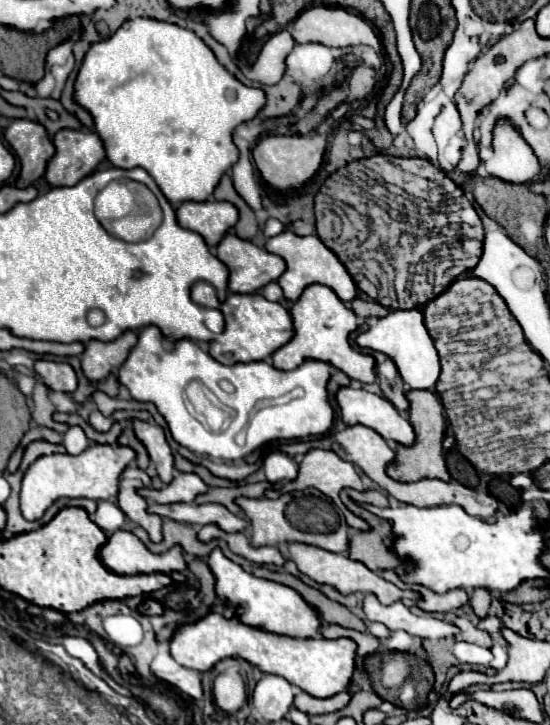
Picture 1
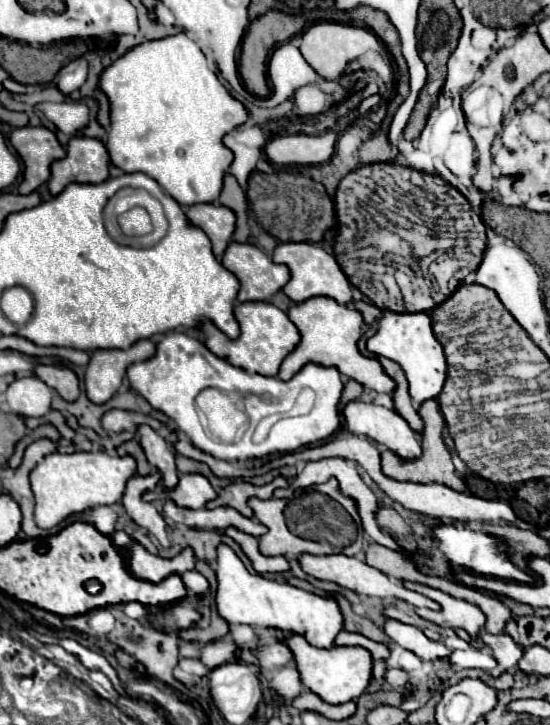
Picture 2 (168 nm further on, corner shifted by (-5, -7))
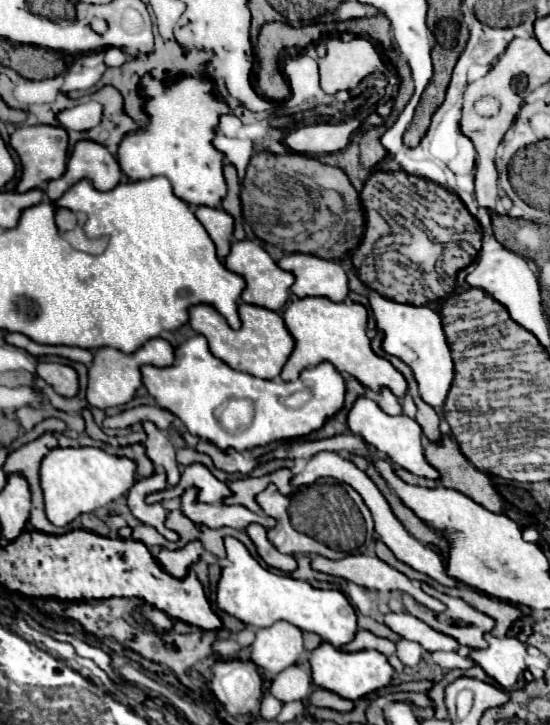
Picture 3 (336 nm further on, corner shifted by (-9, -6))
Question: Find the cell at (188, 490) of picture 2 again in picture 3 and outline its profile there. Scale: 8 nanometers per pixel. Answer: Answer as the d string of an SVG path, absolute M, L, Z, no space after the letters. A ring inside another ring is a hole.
M204 464L186 466L186 470L182 472L182 480L174 488L166 490L170 490L170 496L182 496L184 490L190 486L196 486L202 494L202 502L208 504L218 504L232 494L230 488L224 482L220 482Z

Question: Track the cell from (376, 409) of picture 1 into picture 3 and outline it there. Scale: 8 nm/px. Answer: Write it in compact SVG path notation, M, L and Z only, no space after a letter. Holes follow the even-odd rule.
M360 396L356 400L356 404L352 406L352 410L348 412L348 428L354 436L360 436L368 446L376 448L376 452L380 452L384 458L388 458L390 462L398 464L400 468L416 474L416 476L424 476L424 478L440 478L440 472L430 466L424 458L424 450L422 450L422 428L418 426L416 420L398 414L398 416L390 416L386 414L374 400Z

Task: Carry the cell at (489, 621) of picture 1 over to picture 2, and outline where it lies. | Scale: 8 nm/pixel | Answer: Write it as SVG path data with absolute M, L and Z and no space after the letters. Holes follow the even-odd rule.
M480 631L478 635L494 653L494 659L498 661L498 667L490 671L490 675L498 677L500 673L512 669L518 665L520 657L522 657L522 647L518 643L514 643L514 639L506 633L498 633L498 635L492 635L492 633L486 633L486 631Z

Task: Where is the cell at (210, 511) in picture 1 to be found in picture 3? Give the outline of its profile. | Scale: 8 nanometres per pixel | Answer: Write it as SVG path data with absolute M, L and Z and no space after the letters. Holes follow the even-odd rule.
M188 488L182 496L182 510L184 514L188 514L188 518L192 518L192 522L200 522L206 524L208 528L222 528L222 526L230 526L230 528L238 528L238 530L246 530L250 524L262 524L264 528L272 528L276 524L274 518L268 516L258 516L254 512L250 512L244 506L226 506L226 504L204 504L198 498L198 490L196 488Z

